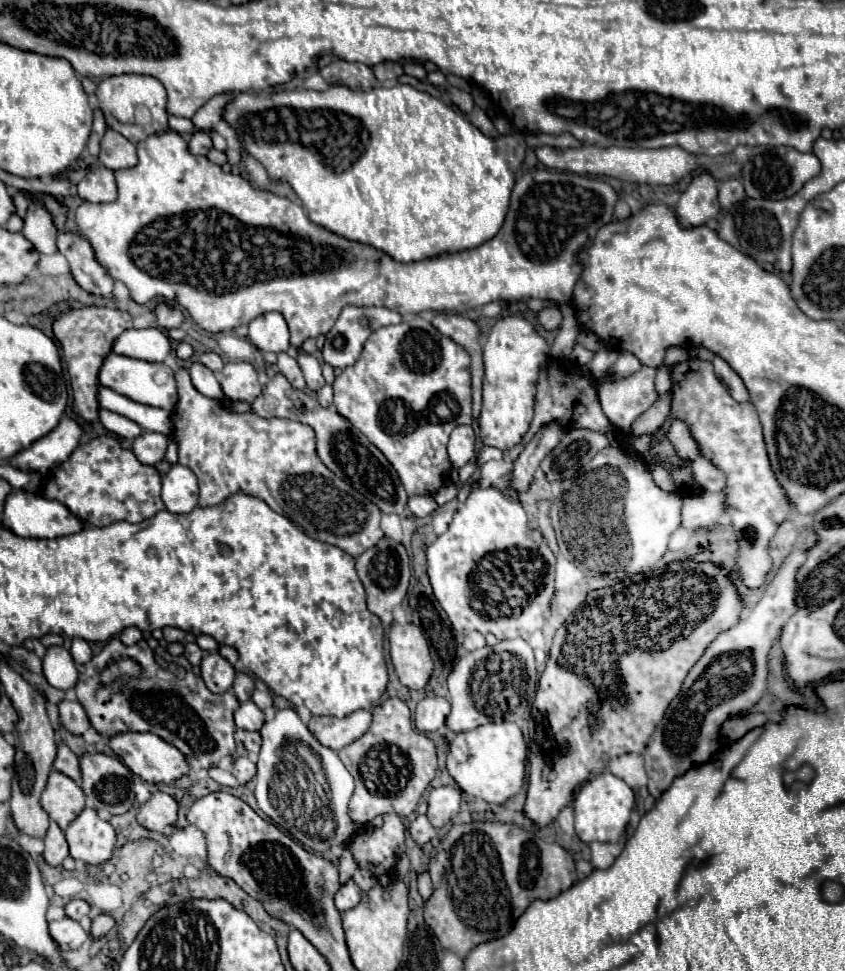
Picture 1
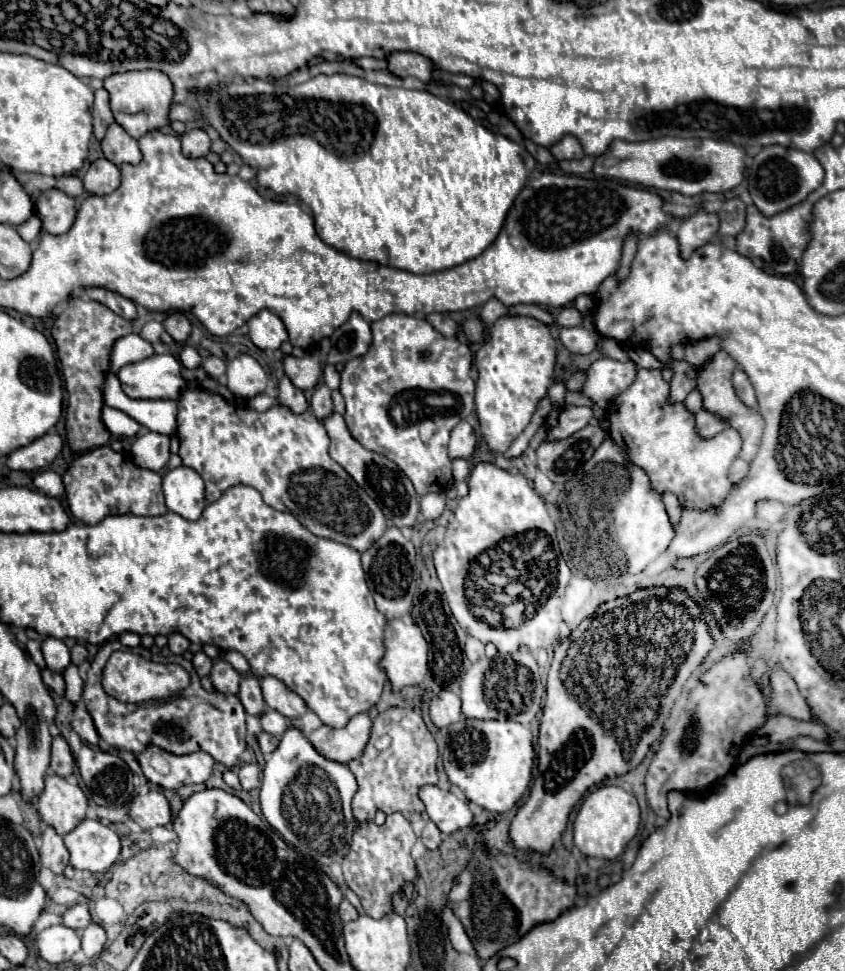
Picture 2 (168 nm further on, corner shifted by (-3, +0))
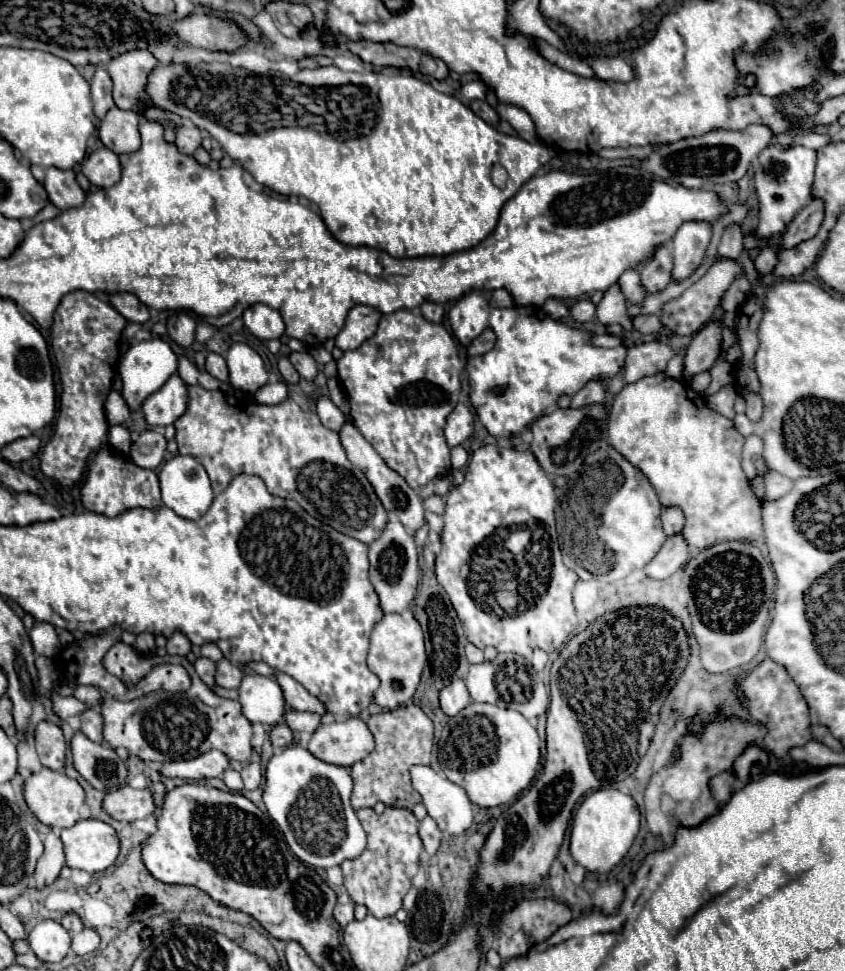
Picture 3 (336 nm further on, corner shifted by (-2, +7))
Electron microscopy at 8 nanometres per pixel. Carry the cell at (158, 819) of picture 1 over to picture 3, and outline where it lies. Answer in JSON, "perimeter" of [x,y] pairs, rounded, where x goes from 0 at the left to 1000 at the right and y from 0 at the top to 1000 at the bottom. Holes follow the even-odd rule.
{"perimeter":[[[148,807],[138,814],[127,816],[127,820],[122,824],[122,832],[136,844],[157,847],[157,844],[179,840],[183,836],[183,824],[181,824],[181,816],[176,812],[160,814]]]}

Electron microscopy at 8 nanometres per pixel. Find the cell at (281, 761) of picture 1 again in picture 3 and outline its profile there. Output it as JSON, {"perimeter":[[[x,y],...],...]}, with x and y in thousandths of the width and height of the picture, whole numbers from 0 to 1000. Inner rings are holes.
{"perimeter":[[[354,766],[328,772],[314,791],[311,826],[330,849],[349,882],[375,894],[392,894],[411,884],[422,884],[434,871],[434,861],[413,828],[418,803],[408,789],[387,787]]]}

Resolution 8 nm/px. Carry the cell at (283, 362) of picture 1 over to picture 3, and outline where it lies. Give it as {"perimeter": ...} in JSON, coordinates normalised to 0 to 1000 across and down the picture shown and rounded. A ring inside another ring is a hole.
{"perimeter":[[[344,363],[342,371],[344,371],[344,375],[349,377],[349,381],[354,383],[356,389],[370,391],[375,387],[375,373],[366,363]]]}

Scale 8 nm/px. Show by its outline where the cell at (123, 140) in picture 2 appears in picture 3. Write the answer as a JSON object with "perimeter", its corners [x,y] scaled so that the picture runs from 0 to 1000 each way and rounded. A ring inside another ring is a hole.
{"perimeter":[[[131,111],[117,130],[120,146],[136,159],[162,157],[162,152],[167,150],[162,124],[164,119],[160,115]]]}

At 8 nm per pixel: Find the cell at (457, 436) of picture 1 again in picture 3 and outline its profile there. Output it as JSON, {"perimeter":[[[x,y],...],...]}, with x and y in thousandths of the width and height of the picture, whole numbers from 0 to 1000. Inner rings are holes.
{"perimeter":[[[541,416],[541,420],[531,426],[529,439],[527,439],[527,451],[529,459],[538,461],[548,457],[560,445],[560,426],[550,416]]]}

